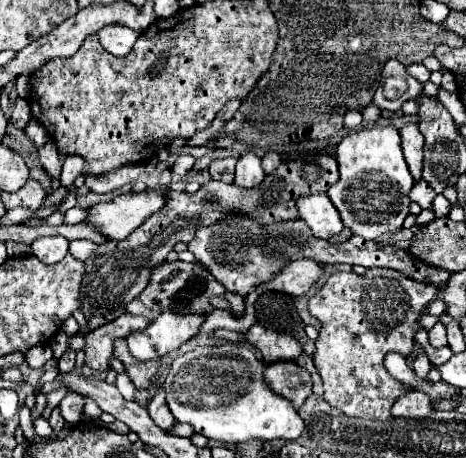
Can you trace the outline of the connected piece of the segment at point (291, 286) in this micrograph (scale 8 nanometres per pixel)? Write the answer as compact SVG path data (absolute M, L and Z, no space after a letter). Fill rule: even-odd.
M294 260L290 264L286 264L276 278L272 278L270 282L264 282L262 286L258 286L258 290L250 292L244 298L244 314L254 314L254 304L256 298L260 298L264 292L282 292L288 296L302 296L308 292L308 288L324 274L324 268L318 266L312 260Z

